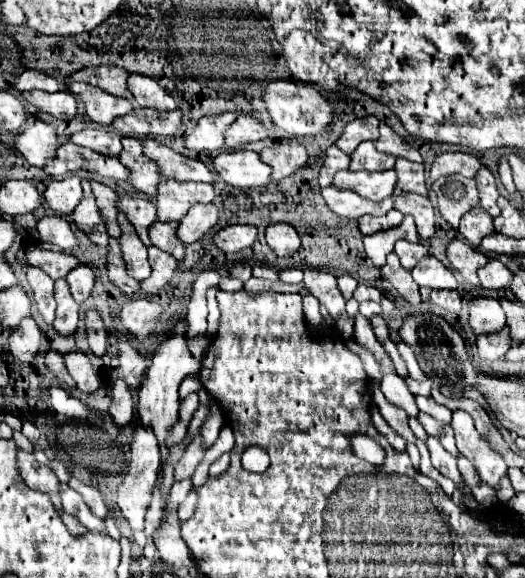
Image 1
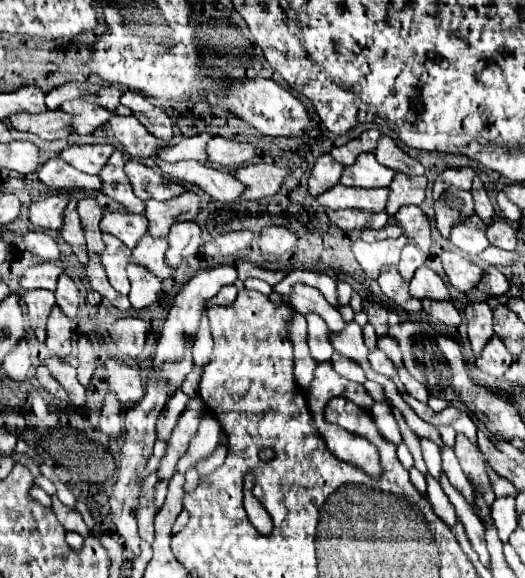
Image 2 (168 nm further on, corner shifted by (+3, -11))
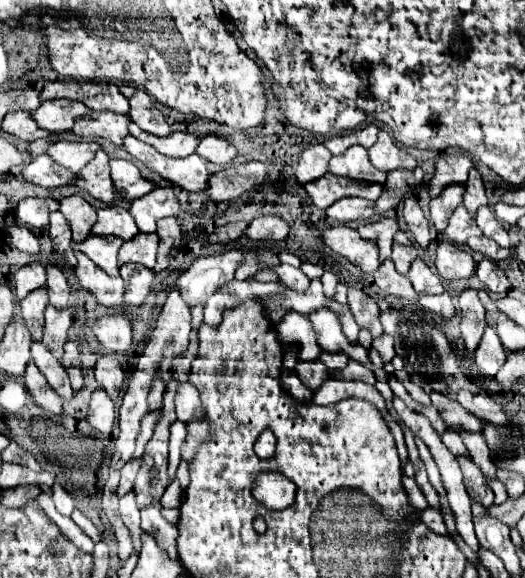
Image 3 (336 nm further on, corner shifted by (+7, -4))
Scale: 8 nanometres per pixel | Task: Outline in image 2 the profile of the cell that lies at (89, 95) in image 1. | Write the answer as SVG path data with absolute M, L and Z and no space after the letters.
M77 99L77 101L65 101L61 105L61 111L69 113L69 117L73 119L73 131L79 133L79 135L87 135L87 133L93 133L99 125L107 123L113 113L109 113L107 109L103 107L97 107L93 103L87 103L83 99Z

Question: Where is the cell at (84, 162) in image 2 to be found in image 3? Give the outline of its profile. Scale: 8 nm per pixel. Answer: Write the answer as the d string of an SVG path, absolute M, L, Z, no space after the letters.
M55 142L49 146L47 154L71 172L81 172L95 156L101 146L97 142Z

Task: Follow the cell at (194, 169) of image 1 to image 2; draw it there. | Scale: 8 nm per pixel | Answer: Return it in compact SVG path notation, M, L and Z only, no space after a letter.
M127 161L125 175L129 177L135 195L143 201L147 201L147 199L167 201L167 199L177 197L185 191L183 185L173 183L171 179L163 177L161 173L155 173L151 167L141 165L139 161Z

